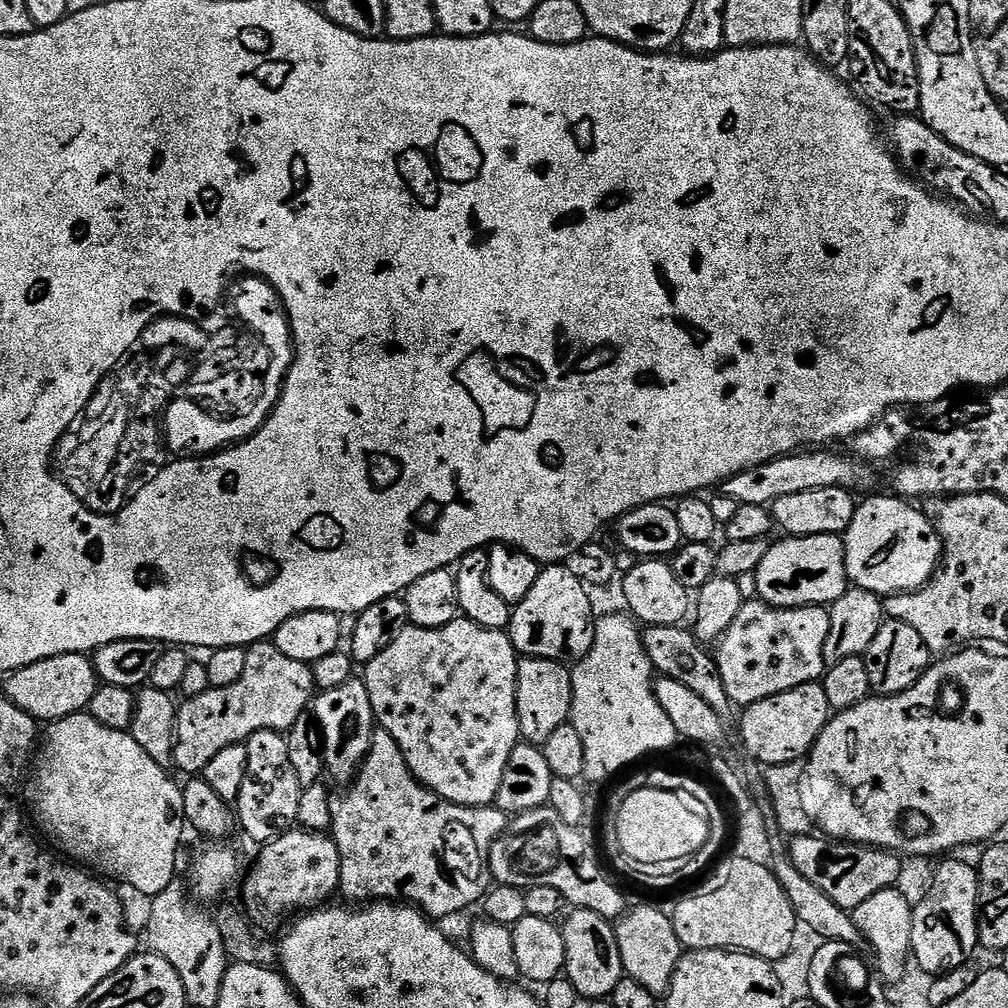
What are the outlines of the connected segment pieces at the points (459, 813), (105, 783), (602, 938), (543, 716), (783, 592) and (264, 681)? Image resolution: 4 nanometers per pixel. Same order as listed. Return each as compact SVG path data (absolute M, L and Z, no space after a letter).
M377 730L372 735L372 745L368 751L368 755L364 757L364 763L360 765L355 773L354 779L351 781L348 793L344 797L337 799L332 805L332 827L330 835L332 841L338 846L338 854L340 855L340 887L341 893L345 892L349 896L349 901L352 902L384 902L389 898L400 896L405 901L411 902L415 907L419 908L424 914L430 917L433 921L444 922L447 916L456 916L459 912L467 910L471 904L476 904L487 897L490 889L493 887L494 881L492 871L490 870L490 850L492 843L505 835L510 828L510 817L507 812L503 812L501 808L489 806L487 808L471 808L470 806L462 806L450 802L446 798L442 798L438 794L434 794L424 785L419 784L414 778L414 774L410 770L410 766L406 766L406 758L402 754L402 750L398 746L396 739L383 730Z
M87 711L53 720L47 728L30 768L32 781L26 784L26 808L34 824L36 819L35 827L40 827L65 857L95 870L101 877L121 880L145 898L162 894L177 877L176 855L180 852L180 835L186 831L185 818L180 815L181 785L168 777L169 769L158 766L134 742L131 731L110 730L110 726L102 726Z
M577 908L567 913L568 921L563 921L562 931L566 942L566 962L563 975L573 984L580 998L595 1002L611 997L614 986L625 979L622 954L618 954L618 938L615 927L606 918L585 908Z
M525 656L518 666L516 687L520 739L525 744L542 746L558 726L569 723L572 714L572 674L567 663Z
M818 534L817 536L789 536L780 538L777 544L775 542L769 543L766 558L762 558L762 562L756 567L755 580L755 595L765 604L769 604L771 608L830 606L838 598L842 598L842 594L846 594L850 587L843 539L840 536Z
M261 642L251 645L246 654L246 670L242 670L242 678L238 678L238 682L234 682L234 686L222 686L221 688L210 687L202 694L187 697L187 699L177 707L176 741L174 742L175 767L177 769L181 768L184 772L188 772L187 774L200 774L203 773L204 767L206 767L221 750L226 750L226 746L245 743L250 737L258 734L262 730L274 730L275 732L287 733L288 729L294 726L294 722L298 722L298 718L302 718L302 714L309 711L317 692L318 689L314 682L314 674L309 665L303 664L302 662L294 662L294 658L290 658L287 654L282 654L282 650L278 650L278 646L274 642Z

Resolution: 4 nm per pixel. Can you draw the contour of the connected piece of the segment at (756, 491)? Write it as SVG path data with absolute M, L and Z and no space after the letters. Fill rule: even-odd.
M801 450L790 456L780 456L765 464L742 470L719 485L719 495L734 498L738 505L762 506L767 508L778 498L789 494L803 494L805 490L826 490L827 488L846 488L856 494L864 494L876 484L877 469L855 454L839 456L832 450Z

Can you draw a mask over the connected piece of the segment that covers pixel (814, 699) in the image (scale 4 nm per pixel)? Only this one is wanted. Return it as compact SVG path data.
M823 683L794 686L794 690L786 690L782 694L762 698L762 702L747 705L738 716L740 740L745 750L763 766L803 761L815 748L816 739L832 715Z

